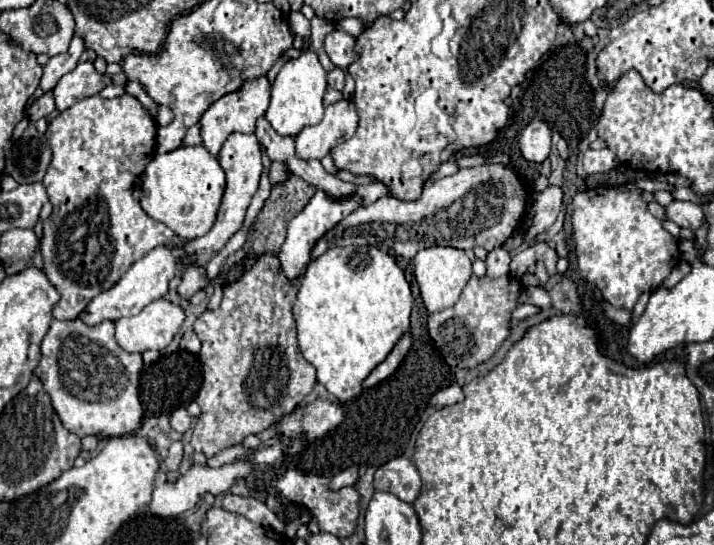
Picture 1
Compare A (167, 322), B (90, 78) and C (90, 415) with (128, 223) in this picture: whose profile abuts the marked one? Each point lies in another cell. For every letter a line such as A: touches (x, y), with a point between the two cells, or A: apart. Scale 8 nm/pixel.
A: apart
B: touches (77, 101)
C: touches (67, 319)

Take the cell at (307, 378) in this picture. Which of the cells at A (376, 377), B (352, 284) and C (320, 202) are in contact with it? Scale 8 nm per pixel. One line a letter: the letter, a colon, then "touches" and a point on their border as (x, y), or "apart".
A: apart
B: touches (296, 334)
C: touches (283, 272)

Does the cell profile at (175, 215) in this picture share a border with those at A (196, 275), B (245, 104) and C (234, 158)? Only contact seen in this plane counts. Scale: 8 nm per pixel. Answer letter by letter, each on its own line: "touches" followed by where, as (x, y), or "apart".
A: apart
B: touches (208, 151)
C: touches (219, 204)

